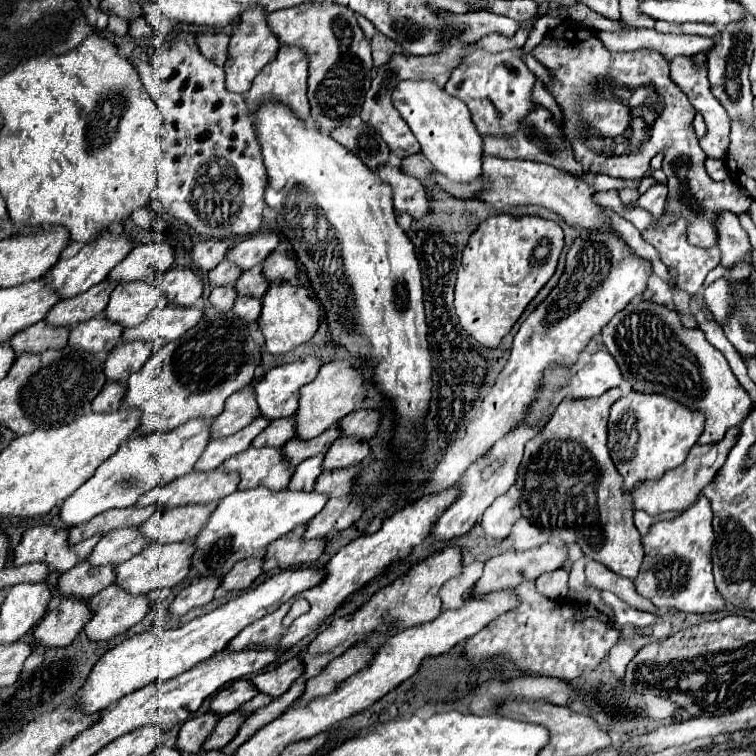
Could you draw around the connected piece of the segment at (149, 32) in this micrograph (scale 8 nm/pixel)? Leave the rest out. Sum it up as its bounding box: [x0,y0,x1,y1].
[129,20,153,38]

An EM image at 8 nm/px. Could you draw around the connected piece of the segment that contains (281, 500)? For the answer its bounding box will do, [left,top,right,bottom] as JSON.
[189,486,325,584]

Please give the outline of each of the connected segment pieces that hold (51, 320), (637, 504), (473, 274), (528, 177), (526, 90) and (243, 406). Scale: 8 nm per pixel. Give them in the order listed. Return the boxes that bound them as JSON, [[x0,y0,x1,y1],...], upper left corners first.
[[45,280,115,328],[627,428,739,514],[455,214,563,346],[481,156,609,230],[445,42,539,136],[211,386,257,440]]

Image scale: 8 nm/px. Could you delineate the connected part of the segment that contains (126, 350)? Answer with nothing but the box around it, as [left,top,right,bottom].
[103,342,151,382]

